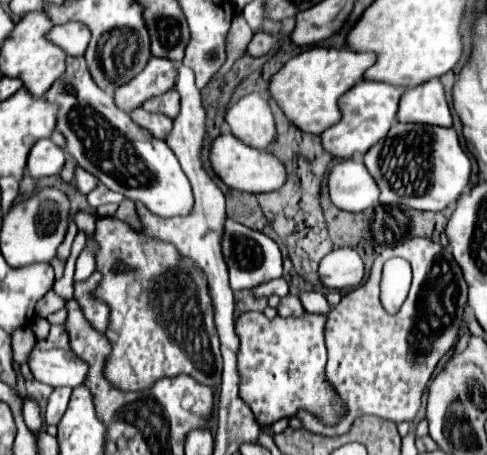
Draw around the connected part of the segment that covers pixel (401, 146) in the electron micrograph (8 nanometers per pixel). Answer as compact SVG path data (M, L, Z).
M395 123L391 131L365 153L365 167L381 189L381 203L407 203L421 211L441 213L453 209L469 187L471 161L459 145L453 127Z

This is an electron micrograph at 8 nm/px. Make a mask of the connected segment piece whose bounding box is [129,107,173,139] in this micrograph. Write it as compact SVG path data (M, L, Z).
M135 107L131 113L131 119L135 123L139 123L141 127L145 127L147 131L151 131L155 137L163 139L163 135L167 135L167 131L171 131L171 123L173 119L167 117L167 115L161 115L161 113L149 113L145 111L143 107Z

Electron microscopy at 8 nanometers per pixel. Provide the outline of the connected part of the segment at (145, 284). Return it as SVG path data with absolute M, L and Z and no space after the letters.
M99 219L95 227L95 239L99 243L97 271L103 273L101 287L95 291L95 295L99 295L99 299L111 307L107 339L113 345L113 353L105 367L109 381L119 389L143 389L151 387L151 383L157 379L185 373L217 393L223 361L219 353L219 337L215 335L213 325L213 307L207 291L207 279L199 267L195 267L191 259L179 257L175 247L167 243L147 243L147 239L139 239L139 231L133 231L129 225L117 219Z

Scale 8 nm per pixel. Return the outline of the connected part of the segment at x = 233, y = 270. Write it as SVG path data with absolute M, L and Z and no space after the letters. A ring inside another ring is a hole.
M225 219L225 227L223 227L223 239L221 239L221 249L223 249L223 257L225 263L229 267L229 281L231 281L231 289L233 291L241 291L241 289L253 289L269 279L281 277L281 251L277 247L277 243L273 239L269 239L267 235L263 235L261 231L249 229L233 219Z

